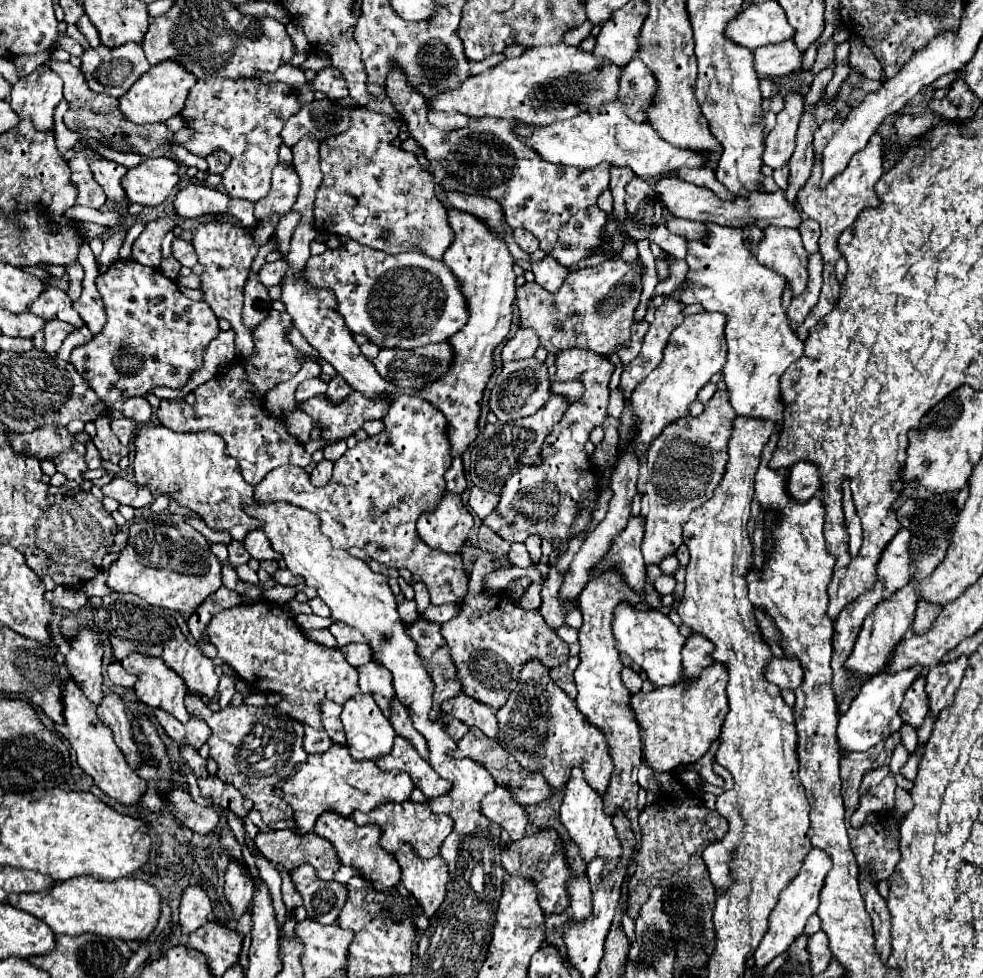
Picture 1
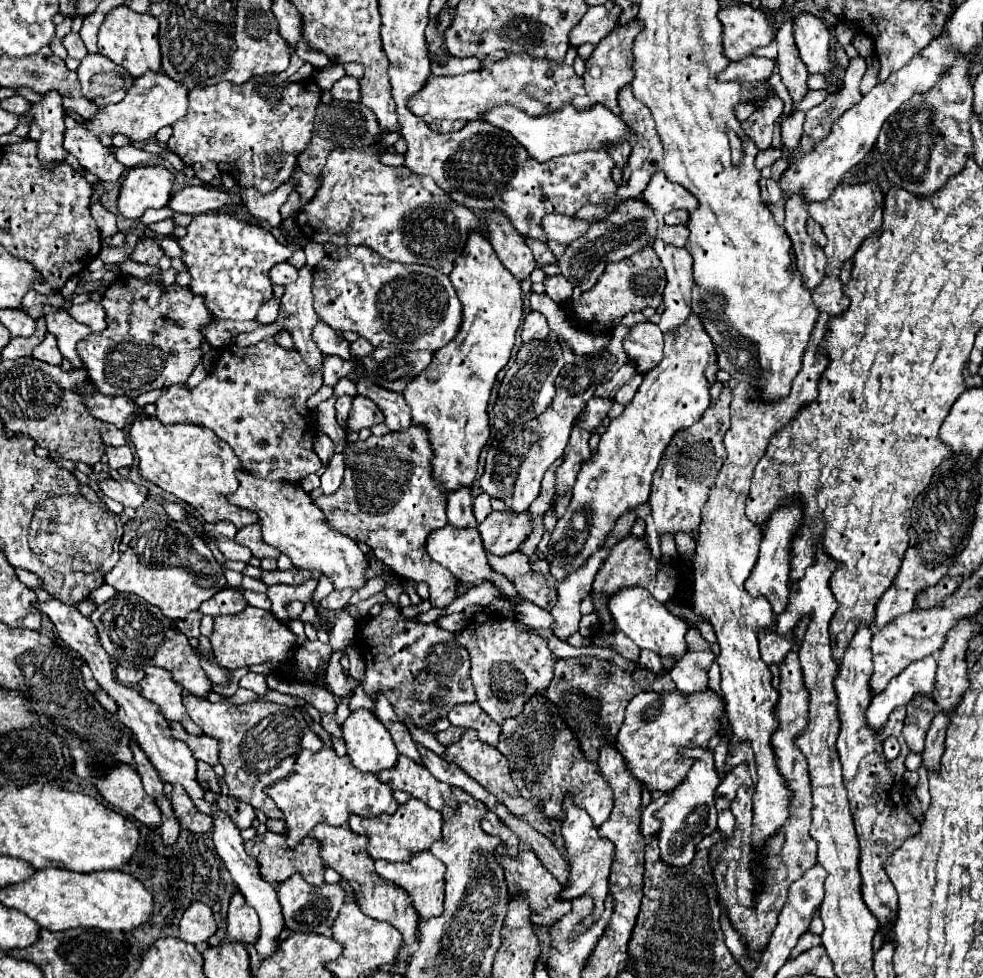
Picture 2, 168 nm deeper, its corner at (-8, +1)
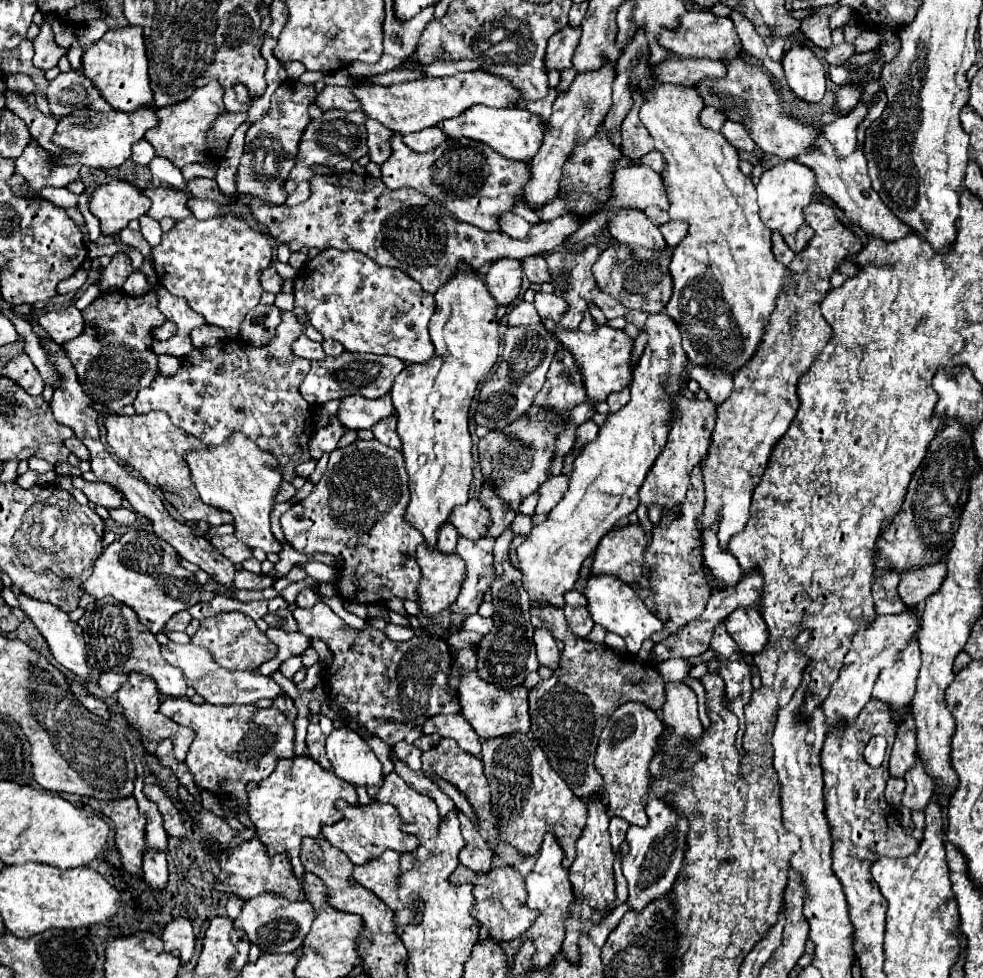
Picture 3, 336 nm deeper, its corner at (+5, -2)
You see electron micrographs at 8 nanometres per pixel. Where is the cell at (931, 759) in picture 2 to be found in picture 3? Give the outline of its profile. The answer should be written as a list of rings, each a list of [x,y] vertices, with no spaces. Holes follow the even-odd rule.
[[[916,762],[916,768],[906,776],[906,790],[902,796],[902,806],[908,810],[924,810],[934,794],[932,778],[924,772],[922,762]]]

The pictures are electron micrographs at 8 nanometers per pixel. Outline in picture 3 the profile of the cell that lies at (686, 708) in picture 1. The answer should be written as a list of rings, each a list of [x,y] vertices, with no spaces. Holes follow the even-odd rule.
[[[628,702],[616,708],[604,732],[600,734],[594,766],[604,780],[608,808],[612,810],[614,816],[624,818],[628,824],[648,826],[648,816],[646,816],[648,784],[650,784],[648,764],[650,764],[650,756],[654,754],[656,738],[660,736],[660,732],[662,732],[662,720],[658,718],[656,712],[644,708],[644,704]]]

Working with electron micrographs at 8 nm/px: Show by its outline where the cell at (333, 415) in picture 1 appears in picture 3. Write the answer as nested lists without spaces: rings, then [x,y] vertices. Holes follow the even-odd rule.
[[[360,394],[356,396],[348,396],[348,400],[340,402],[340,410],[338,410],[338,418],[346,428],[352,430],[360,430],[360,428],[372,428],[376,422],[392,416],[394,404],[390,400],[390,394],[380,396],[376,400],[368,400]]]

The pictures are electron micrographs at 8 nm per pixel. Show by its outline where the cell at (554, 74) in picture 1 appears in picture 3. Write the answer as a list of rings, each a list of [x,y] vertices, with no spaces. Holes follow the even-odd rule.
[[[482,70],[462,72],[444,78],[418,78],[412,82],[390,84],[390,86],[368,84],[354,88],[352,94],[360,102],[360,108],[368,118],[384,124],[386,128],[398,134],[420,132],[424,128],[436,126],[442,120],[460,116],[464,110],[468,110],[474,104],[484,104],[492,108],[510,108],[512,106],[510,100],[520,98],[520,92],[516,92],[506,80],[500,80]]]

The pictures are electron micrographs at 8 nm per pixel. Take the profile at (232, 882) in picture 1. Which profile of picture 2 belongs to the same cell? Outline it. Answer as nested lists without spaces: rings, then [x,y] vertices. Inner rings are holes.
[[[237,891],[231,897],[229,913],[227,913],[227,937],[225,941],[241,941],[255,943],[259,933],[259,917],[253,907],[247,905],[245,897]]]

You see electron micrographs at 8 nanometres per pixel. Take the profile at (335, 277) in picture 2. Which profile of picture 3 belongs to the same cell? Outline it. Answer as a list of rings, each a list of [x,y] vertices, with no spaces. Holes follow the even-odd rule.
[[[322,250],[316,258],[306,262],[294,280],[296,304],[306,308],[308,322],[324,336],[338,340],[348,352],[368,352],[380,356],[394,356],[406,364],[422,364],[434,356],[428,334],[428,320],[436,308],[434,296],[428,296],[416,280],[396,268],[378,266],[360,252]]]

